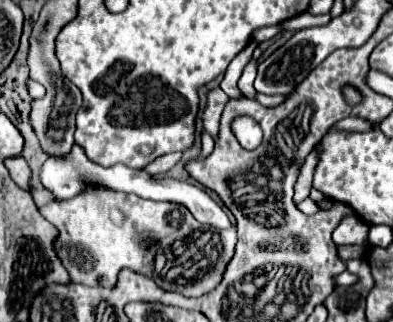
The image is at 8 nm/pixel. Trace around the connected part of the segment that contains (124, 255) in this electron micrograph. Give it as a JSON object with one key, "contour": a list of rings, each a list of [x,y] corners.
{"contour":[[[92,189],[74,199],[54,201],[40,213],[60,231],[56,253],[72,281],[88,287],[114,287],[122,269],[150,275],[158,247],[168,247],[174,239],[182,239],[182,235],[200,227],[190,211],[178,203],[150,201],[108,189]]]}

